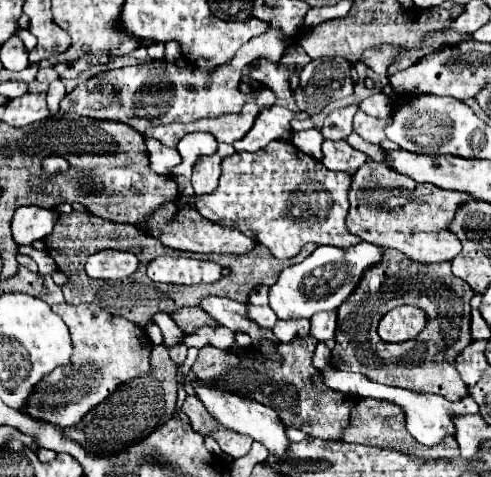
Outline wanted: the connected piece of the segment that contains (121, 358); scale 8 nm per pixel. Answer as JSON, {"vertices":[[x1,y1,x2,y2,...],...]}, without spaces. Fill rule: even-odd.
{"vertices":[[57,305,55,313,65,321,73,339,73,363,61,367,63,379,57,383,57,377,45,377,29,401,29,415,33,419,53,423,59,427,77,425,87,411,107,399,121,383,149,373,149,355,153,343,147,333,129,323,107,313,103,307,91,305]]}

